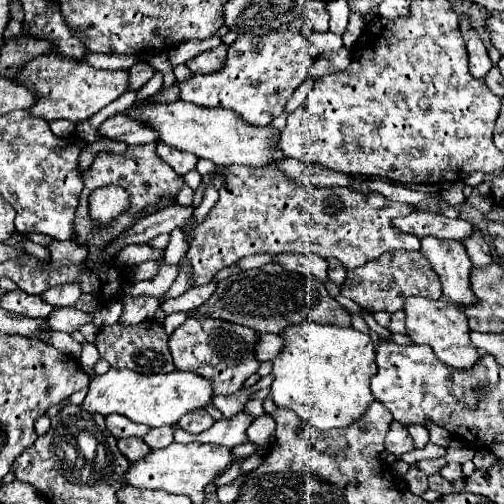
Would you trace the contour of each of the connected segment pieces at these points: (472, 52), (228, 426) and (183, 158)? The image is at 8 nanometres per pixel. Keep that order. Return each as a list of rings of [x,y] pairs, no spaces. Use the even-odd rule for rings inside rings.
[[[466,14],[462,16],[460,30],[464,34],[464,42],[466,42],[468,56],[470,56],[470,72],[474,74],[474,78],[484,78],[484,72],[488,72],[492,68],[492,62],[488,58],[488,50],[482,44],[480,34],[476,32],[476,28],[472,26],[472,22]]]
[[[240,412],[230,420],[218,420],[214,422],[214,426],[210,430],[206,430],[204,434],[188,434],[184,430],[180,430],[178,426],[174,426],[174,440],[182,442],[182,444],[190,444],[190,442],[200,442],[200,444],[214,444],[214,446],[226,446],[226,448],[234,448],[238,444],[246,442],[246,428],[250,426],[254,418]]]
[[[160,144],[156,148],[156,154],[160,160],[164,160],[180,176],[194,170],[196,162],[198,162],[198,158],[194,154],[180,154],[180,150],[172,150],[170,146],[160,146]]]

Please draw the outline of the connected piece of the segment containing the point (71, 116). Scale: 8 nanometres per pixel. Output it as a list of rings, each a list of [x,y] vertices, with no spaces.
[[[42,54],[20,70],[14,78],[18,84],[30,88],[36,94],[34,106],[28,110],[32,116],[52,120],[70,120],[80,122],[94,116],[98,110],[114,102],[128,90],[128,72],[126,70],[94,70],[92,66],[78,62],[74,58],[60,58],[56,54]]]

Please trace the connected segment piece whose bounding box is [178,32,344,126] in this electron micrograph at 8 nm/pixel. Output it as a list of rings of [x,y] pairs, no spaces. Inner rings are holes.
[[[276,32],[268,34],[268,38],[238,36],[228,48],[222,70],[212,74],[192,74],[188,80],[178,82],[180,100],[208,108],[226,108],[236,112],[242,122],[250,126],[266,126],[284,112],[288,98],[306,80],[308,68],[316,56],[324,50],[338,50],[342,46],[342,38],[332,32],[312,34],[310,40],[300,32]]]

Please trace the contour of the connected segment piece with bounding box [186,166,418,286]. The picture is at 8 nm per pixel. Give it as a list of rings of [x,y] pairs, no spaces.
[[[228,166],[226,184],[220,190],[220,200],[208,212],[204,222],[196,226],[186,258],[192,264],[194,286],[208,284],[216,276],[216,272],[252,254],[307,254],[310,252],[320,258],[338,258],[346,270],[354,270],[354,268],[364,266],[370,260],[376,260],[384,252],[418,250],[416,236],[404,234],[392,226],[392,218],[400,214],[410,214],[412,210],[414,206],[388,200],[382,194],[360,194],[346,186],[302,188],[302,186],[296,186],[294,182],[288,182],[284,174],[276,174],[276,170]]]

